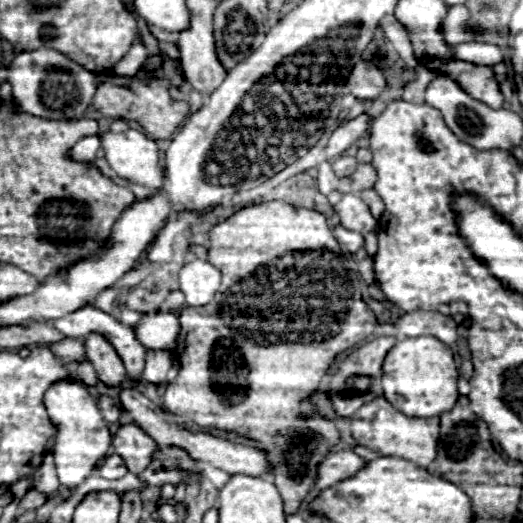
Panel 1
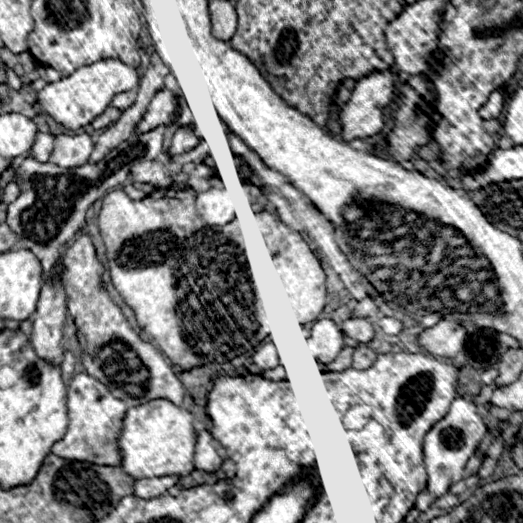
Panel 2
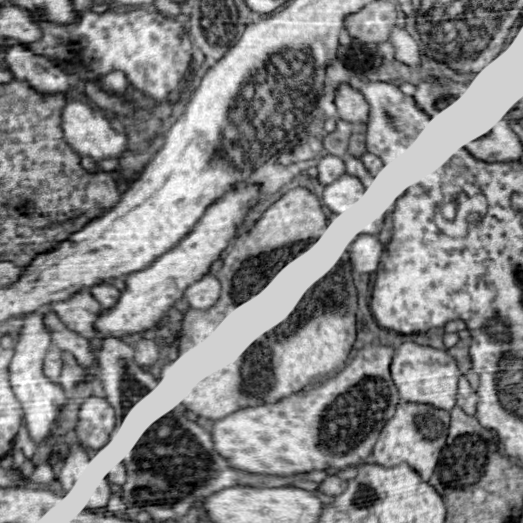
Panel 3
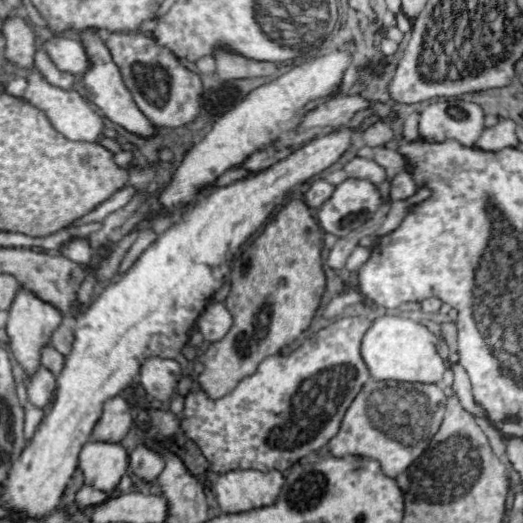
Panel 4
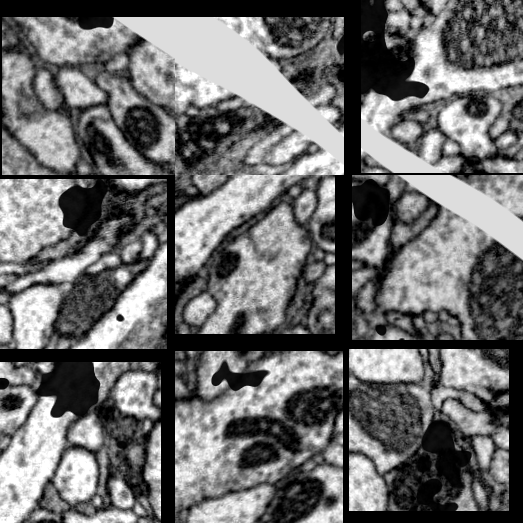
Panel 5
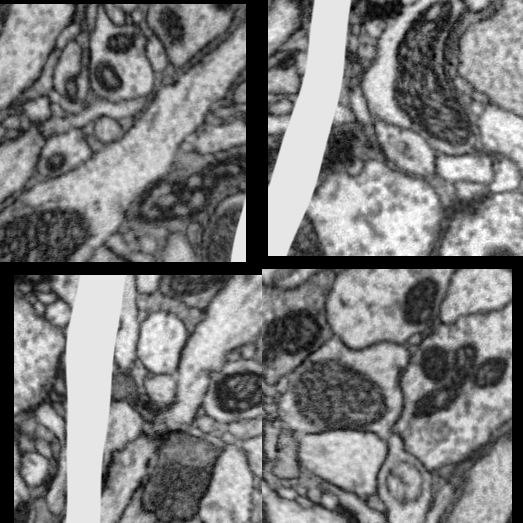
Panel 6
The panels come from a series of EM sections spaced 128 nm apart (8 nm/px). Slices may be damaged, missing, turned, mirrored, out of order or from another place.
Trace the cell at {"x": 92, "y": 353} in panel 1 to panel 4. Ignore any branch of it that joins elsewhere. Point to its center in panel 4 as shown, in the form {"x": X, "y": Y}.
{"x": 53, "y": 278}

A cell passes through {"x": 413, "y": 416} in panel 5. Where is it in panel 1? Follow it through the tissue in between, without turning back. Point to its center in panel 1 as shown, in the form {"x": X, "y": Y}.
{"x": 379, "y": 427}

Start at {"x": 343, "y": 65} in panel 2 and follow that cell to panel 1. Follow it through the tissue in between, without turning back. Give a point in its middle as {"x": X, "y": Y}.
{"x": 22, "y": 194}

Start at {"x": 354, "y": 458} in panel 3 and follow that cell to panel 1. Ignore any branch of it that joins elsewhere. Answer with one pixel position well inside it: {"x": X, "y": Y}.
{"x": 359, "y": 382}

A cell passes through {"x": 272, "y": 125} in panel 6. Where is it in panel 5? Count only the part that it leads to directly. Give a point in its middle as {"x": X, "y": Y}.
{"x": 295, "y": 145}

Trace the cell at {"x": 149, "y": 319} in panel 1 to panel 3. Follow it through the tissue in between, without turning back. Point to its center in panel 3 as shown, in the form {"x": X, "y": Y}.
{"x": 106, "y": 293}

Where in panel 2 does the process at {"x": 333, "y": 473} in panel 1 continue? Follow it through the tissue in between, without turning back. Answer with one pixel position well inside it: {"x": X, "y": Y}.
{"x": 46, "y": 337}

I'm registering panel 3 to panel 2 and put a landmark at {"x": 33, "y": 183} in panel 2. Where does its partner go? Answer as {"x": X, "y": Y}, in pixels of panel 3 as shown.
{"x": 139, "y": 483}

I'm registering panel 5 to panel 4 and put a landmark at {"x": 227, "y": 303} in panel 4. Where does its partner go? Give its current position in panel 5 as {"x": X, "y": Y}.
{"x": 207, "y": 288}

